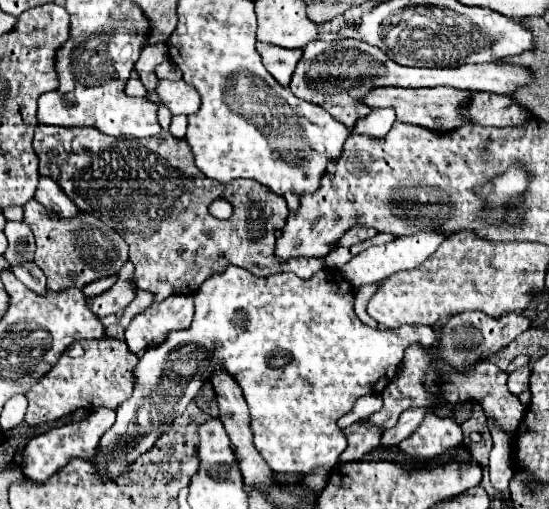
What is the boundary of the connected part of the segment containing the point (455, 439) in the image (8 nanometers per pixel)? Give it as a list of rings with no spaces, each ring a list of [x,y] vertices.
[[[430,412],[422,420],[418,430],[398,446],[416,460],[430,460],[445,453],[447,449],[462,444],[463,433],[460,424],[454,418],[440,418]]]

